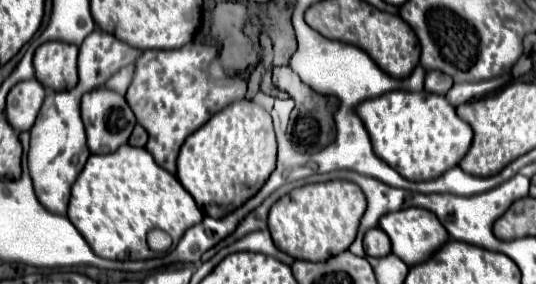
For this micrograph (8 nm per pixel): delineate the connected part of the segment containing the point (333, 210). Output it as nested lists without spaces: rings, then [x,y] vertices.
[[[342,179],[312,183],[298,187],[276,201],[268,215],[268,227],[280,251],[292,255],[294,259],[324,261],[352,245],[364,211],[366,197],[358,185]]]

